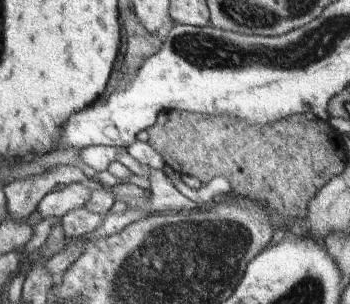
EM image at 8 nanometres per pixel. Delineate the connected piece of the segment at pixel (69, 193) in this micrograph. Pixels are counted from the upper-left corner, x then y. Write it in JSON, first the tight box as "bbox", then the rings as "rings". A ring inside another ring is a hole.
{"bbox":[36,183,92,219],"rings":[[[72,183],[60,189],[60,191],[48,193],[40,201],[36,211],[38,211],[42,219],[51,217],[62,219],[72,209],[85,207],[88,204],[90,195],[92,195],[91,189],[84,187],[80,183]]]}

